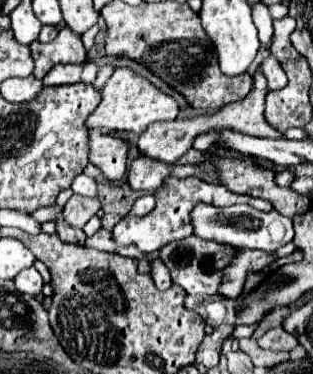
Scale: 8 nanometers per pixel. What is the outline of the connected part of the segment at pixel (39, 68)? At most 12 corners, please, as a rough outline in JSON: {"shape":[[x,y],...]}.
{"shape":[[62,29],[52,43],[30,43],[34,75],[58,63],[82,63],[82,37]]}

